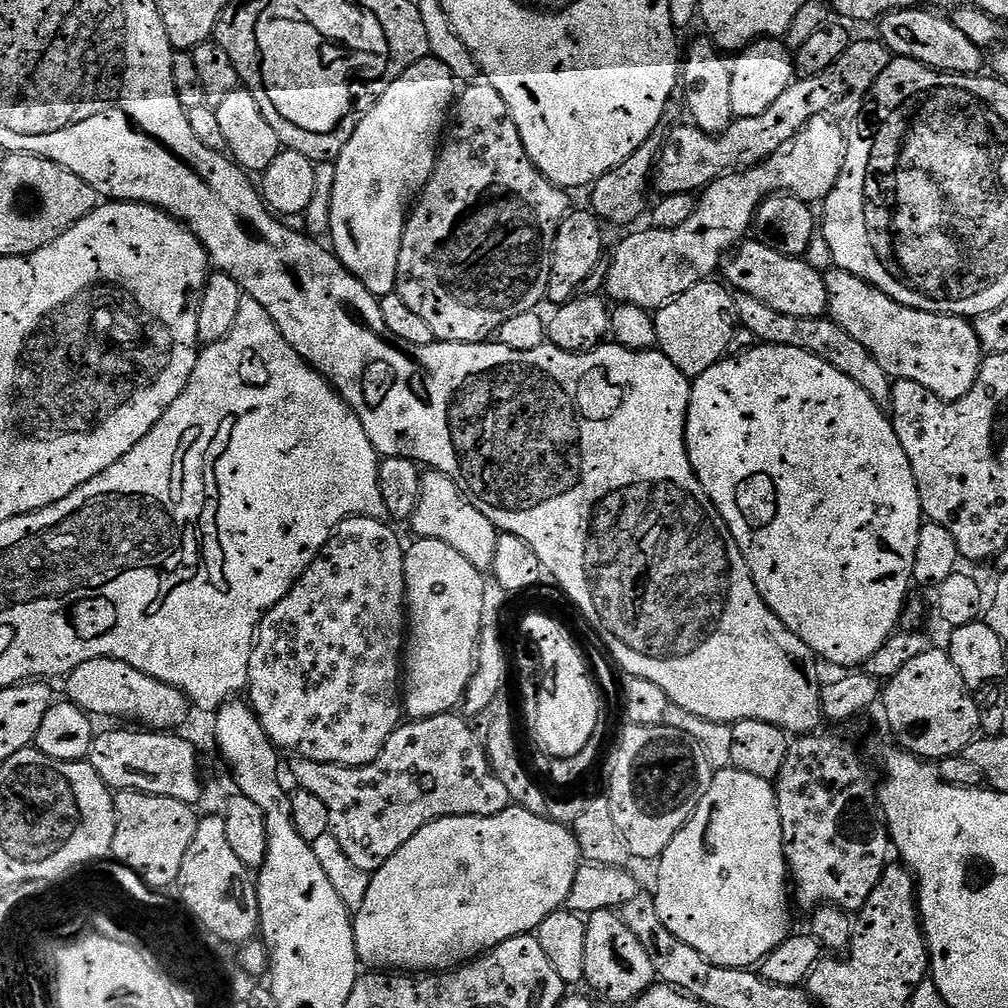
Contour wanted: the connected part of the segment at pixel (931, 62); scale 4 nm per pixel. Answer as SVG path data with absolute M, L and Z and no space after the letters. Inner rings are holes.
M913 6L902 12L891 12L891 14L879 21L879 39L888 47L888 51L892 53L893 57L912 60L918 65L932 69L933 72L955 74L957 76L977 75L983 69L980 68L983 64L985 67L985 53L978 46L974 46L974 42L970 42L970 38L966 38L966 34L962 34L962 30L958 30L958 26L954 26L951 19L944 17L943 20L940 17L943 15L937 14L932 10L927 11L922 12Z

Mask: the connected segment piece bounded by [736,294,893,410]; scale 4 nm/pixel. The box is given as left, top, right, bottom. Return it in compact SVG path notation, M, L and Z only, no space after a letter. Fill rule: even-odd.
M743 294L736 296L736 316L738 324L740 320L741 326L750 335L757 336L760 344L785 344L794 346L798 350L806 350L830 362L830 366L842 370L846 378L858 382L858 386L862 386L862 390L866 390L866 394L874 398L879 408L891 409L893 381L886 374L886 370L882 370L882 366L874 362L870 350L866 350L862 342L850 338L850 334L846 334L846 330L842 330L842 326L835 324L831 318L794 318L786 314L778 314L778 310L770 310L770 306L758 302L758 298Z

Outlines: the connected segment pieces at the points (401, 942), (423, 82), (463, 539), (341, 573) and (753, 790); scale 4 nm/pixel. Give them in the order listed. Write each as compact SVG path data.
M510 806L504 812L493 816L451 816L441 820L431 820L406 846L398 850L377 872L371 873L366 898L362 906L355 909L354 927L356 929L356 954L365 965L376 970L403 970L408 974L435 974L461 967L477 956L491 952L502 942L515 936L527 936L535 933L540 923L550 914L561 911L567 905L570 886L574 886L574 874L578 874L582 863L580 847L576 835L567 823L559 824L559 819L538 818L538 814L530 814L530 810L519 806Z
M435 58L419 60L410 66L410 70L406 70L406 74L402 74L402 78L398 78L398 82L393 82L382 98L376 100L366 118L358 122L350 142L346 142L342 154L334 162L336 173L328 228L332 236L330 248L344 269L354 274L358 282L362 282L362 286L366 286L366 290L377 298L391 296L396 291L398 250L402 246L408 195L419 197L430 174L434 174L436 157L457 96L458 81L450 74L449 68L442 66L442 62Z
M428 470L421 475L420 481L422 490L410 521L413 537L446 542L446 546L450 546L450 550L458 550L458 554L462 554L470 566L482 574L487 573L494 562L495 551L498 550L498 529L490 522L490 518L475 508L456 481L446 474Z
M352 516L349 520L342 521L332 534L328 545L319 552L314 558L314 562L302 574L302 578L298 578L298 582L290 590L290 594L286 594L286 598L282 598L282 602L278 602L278 606L274 606L262 618L260 630L256 633L256 642L252 646L250 654L250 674L248 675L248 687L246 689L247 699L250 701L252 708L256 711L256 716L262 722L262 726L266 730L266 734L272 739L277 749L283 750L285 753L292 752L296 756L304 756L307 760L314 762L322 762L323 764L337 764L343 768L361 768L370 762L374 762L384 752L386 742L390 738L390 734L394 734L402 723L402 657L406 651L406 578L404 577L404 553L405 545L400 545L400 540L396 537L396 532L383 520L375 520L374 518L366 518L365 516Z
M734 767L719 769L713 775L710 790L706 790L702 802L698 802L692 817L682 826L682 830L678 830L678 834L674 834L670 846L666 846L664 853L658 857L659 864L660 869L656 872L654 895L658 906L658 918L662 918L662 926L666 926L666 930L670 930L670 934L674 934L674 938L682 938L682 942L686 942L686 946L694 946L694 950L698 950L698 954L705 956L711 964L726 966L727 968L752 970L763 962L773 950L778 946L782 946L784 940L788 939L790 935L788 923L792 920L791 914L788 913L790 873L788 863L784 857L782 822L778 818L778 802L776 801L776 790L773 781L754 778L754 774L746 774Z

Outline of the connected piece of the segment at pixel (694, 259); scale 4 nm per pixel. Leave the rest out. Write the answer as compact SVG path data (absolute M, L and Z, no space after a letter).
M827 115L816 116L802 129L783 152L776 152L763 164L755 164L752 168L743 169L739 174L719 176L699 193L694 214L690 219L682 222L669 232L661 228L649 227L648 232L636 232L628 240L628 289L620 292L614 298L616 304L633 304L639 308L659 310L665 304L670 303L676 296L681 296L686 290L690 290L696 284L703 284L709 278L717 275L721 267L723 252L731 253L749 235L756 218L756 209L762 201L780 193L797 196L805 202L823 202L834 190L834 186L840 177L840 171L844 165L845 133L840 133L836 124L828 124Z

